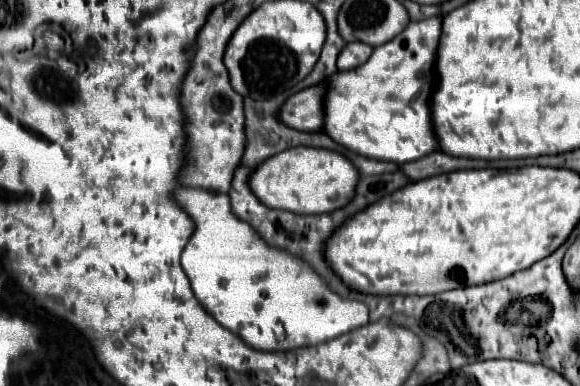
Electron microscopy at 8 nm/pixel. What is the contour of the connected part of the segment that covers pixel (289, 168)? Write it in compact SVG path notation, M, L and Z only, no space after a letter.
M309 146L289 148L275 156L269 156L251 172L247 180L247 186L253 188L253 194L267 208L289 210L295 214L333 212L353 198L355 184L357 170L345 156L331 150Z

